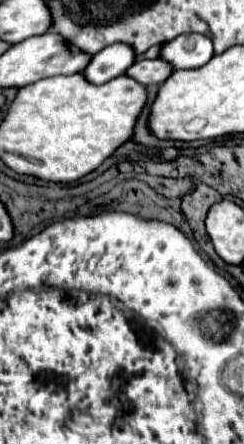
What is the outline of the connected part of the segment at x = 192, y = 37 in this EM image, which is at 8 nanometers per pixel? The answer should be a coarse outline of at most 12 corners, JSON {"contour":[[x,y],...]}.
{"contour":[[189,33],[161,45],[173,69],[197,69],[213,57],[205,35]]}

